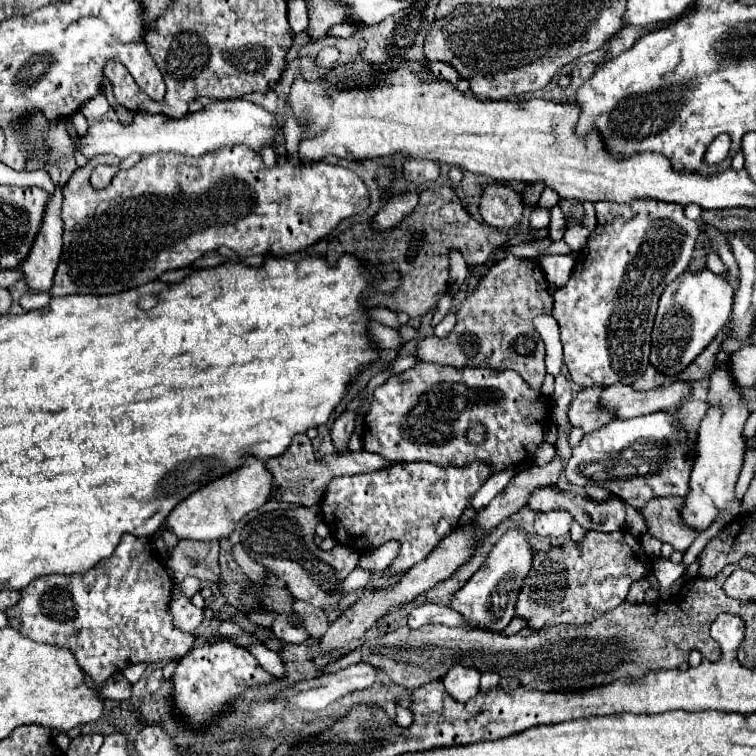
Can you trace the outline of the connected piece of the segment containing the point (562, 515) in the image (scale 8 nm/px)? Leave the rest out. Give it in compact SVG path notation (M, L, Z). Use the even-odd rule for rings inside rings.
M548 511L548 513L540 513L536 517L534 529L538 535L560 539L560 537L568 537L572 521L574 521L574 517L568 511Z

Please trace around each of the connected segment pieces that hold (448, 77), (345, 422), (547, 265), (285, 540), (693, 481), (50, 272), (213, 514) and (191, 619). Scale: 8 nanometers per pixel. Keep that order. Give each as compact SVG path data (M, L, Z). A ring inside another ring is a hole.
M432 61L432 63L430 63L430 69L432 69L432 73L436 75L436 79L444 79L444 81L450 81L450 83L454 83L454 85L460 81L458 71L454 71L454 67L450 67L448 63Z
M354 411L345 412L341 414L334 425L332 425L332 441L334 441L334 447L338 453L350 453L348 451L348 441L354 432L356 413Z
M550 255L540 265L544 269L548 283L556 287L564 287L568 283L568 277L572 275L574 263L576 263L574 255Z
M320 503L314 507L294 507L294 509L278 509L270 513L262 513L254 519L250 519L240 537L244 551L258 561L266 571L274 577L278 577L288 591L302 599L312 603L314 607L324 609L336 609L342 605L340 589L346 575L356 567L360 553L352 547L334 547L332 551L322 551L314 543L314 531L316 525L322 523L322 511Z
M728 361L720 363L710 375L708 387L708 411L698 429L698 457L694 463L694 471L690 475L690 495L686 497L686 505L682 509L682 519L690 527L706 529L722 509L730 509L732 513L740 513L740 503L734 497L734 485L738 473L744 463L744 425L750 415L748 403L732 377L732 367Z
M56 191L46 203L46 211L42 217L42 227L38 229L38 239L34 239L34 247L30 255L22 263L22 273L26 277L26 285L32 291L48 291L52 287L52 279L56 273L56 265L62 255L62 193Z
M246 455L242 465L238 465L234 471L200 487L194 495L190 495L178 507L174 507L174 511L166 519L166 525L174 529L174 533L180 539L214 541L214 539L228 537L234 531L236 523L248 511L262 507L270 499L270 487L272 487L272 479L270 479L270 471L266 471L266 463L258 457Z
M174 589L170 611L172 611L174 625L180 627L182 633L194 633L204 621L204 611L194 607L178 589Z

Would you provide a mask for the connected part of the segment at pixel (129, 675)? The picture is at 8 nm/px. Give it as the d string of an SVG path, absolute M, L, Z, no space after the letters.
M130 663L128 667L124 667L124 671L120 671L120 675L128 681L128 683L136 683L148 669L148 663Z

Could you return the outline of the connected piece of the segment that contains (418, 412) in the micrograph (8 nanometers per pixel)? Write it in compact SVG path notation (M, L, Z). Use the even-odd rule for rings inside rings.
M418 361L414 369L392 375L386 383L376 387L372 393L370 409L364 415L364 431L362 441L364 449L372 453L380 453L390 459L390 463L412 463L412 461L428 461L434 465L456 465L464 467L476 461L490 465L492 475L518 469L526 461L534 457L534 451L544 441L544 427L548 423L548 411L544 411L542 419L534 419L534 403L550 403L540 391L534 391L518 373L502 371L502 369L484 369L484 367L444 367L436 363ZM472 423L482 423L486 429L486 437L482 443L474 445L468 441L468 429Z

